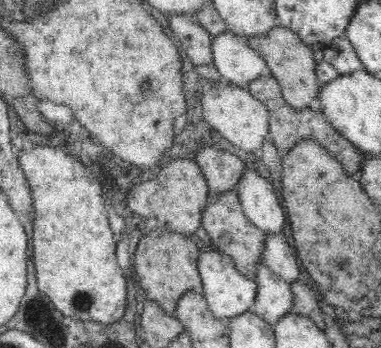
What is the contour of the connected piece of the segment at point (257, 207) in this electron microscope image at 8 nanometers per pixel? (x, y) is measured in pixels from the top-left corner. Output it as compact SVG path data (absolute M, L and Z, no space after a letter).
M248 167L238 179L236 190L243 213L258 229L266 233L284 233L286 214L264 173Z

